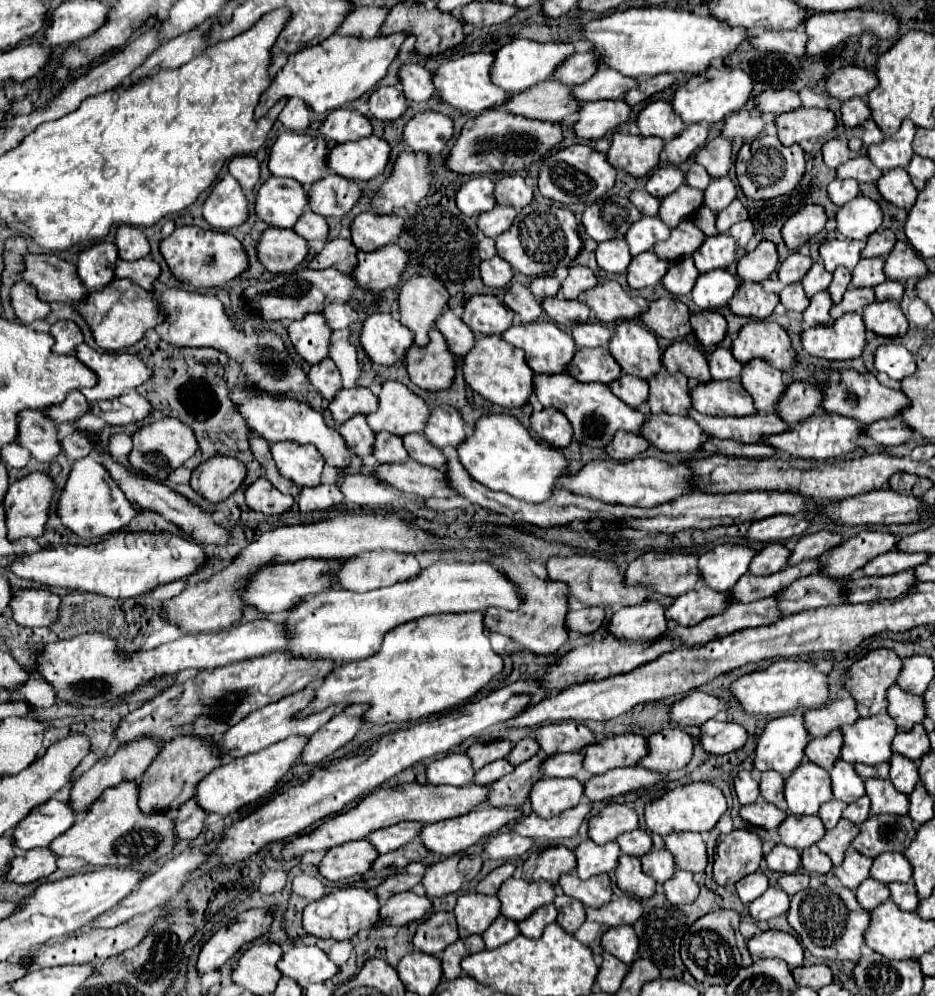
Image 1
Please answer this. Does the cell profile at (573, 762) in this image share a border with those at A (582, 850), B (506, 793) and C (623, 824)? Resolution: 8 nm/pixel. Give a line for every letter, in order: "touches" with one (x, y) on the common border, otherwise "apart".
A: apart
B: touches (539, 767)
C: apart

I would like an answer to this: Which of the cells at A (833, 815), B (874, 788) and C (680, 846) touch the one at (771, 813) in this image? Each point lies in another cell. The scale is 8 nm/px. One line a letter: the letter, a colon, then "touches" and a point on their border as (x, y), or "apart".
A: apart
B: apart
C: apart

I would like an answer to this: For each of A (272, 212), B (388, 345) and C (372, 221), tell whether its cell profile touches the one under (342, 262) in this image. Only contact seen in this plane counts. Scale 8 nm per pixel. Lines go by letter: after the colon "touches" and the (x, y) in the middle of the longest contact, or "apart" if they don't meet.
A: apart
B: apart
C: touches (353, 245)

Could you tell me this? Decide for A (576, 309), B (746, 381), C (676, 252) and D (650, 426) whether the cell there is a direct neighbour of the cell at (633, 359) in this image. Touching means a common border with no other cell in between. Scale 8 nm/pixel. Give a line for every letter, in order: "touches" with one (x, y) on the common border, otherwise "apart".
A: apart
B: apart
C: apart
D: apart

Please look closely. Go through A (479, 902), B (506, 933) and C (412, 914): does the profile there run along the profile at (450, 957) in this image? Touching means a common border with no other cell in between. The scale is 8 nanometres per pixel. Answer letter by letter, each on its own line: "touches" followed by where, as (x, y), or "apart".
A: touches (470, 935)
B: touches (483, 941)
C: apart

